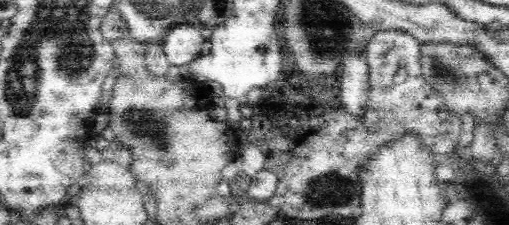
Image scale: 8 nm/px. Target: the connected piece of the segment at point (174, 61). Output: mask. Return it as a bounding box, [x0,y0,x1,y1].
[160,22,204,67]

